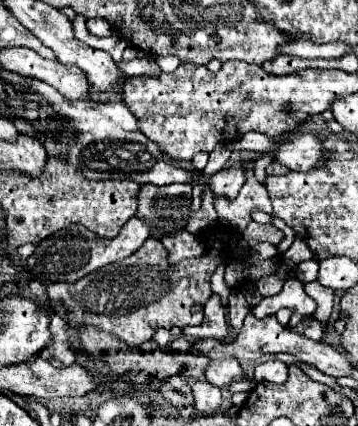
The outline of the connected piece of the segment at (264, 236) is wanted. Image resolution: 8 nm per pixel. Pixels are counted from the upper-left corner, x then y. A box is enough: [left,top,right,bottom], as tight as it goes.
[243,221,283,247]

